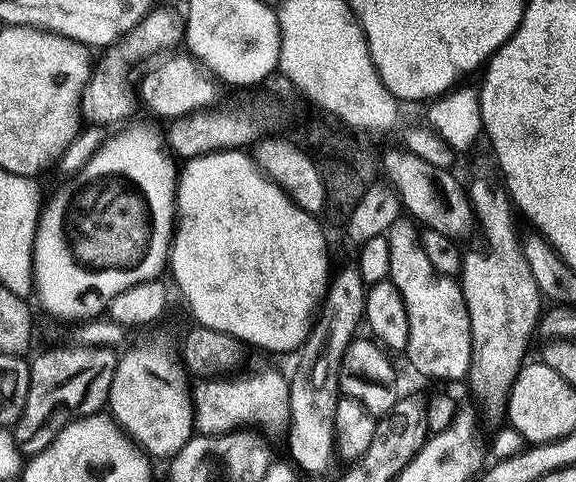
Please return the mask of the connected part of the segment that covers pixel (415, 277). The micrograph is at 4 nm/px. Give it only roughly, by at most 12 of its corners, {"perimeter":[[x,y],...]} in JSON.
{"perimeter":[[419,231],[385,239],[408,308],[405,357],[426,378],[470,373],[462,287],[436,272]]}

